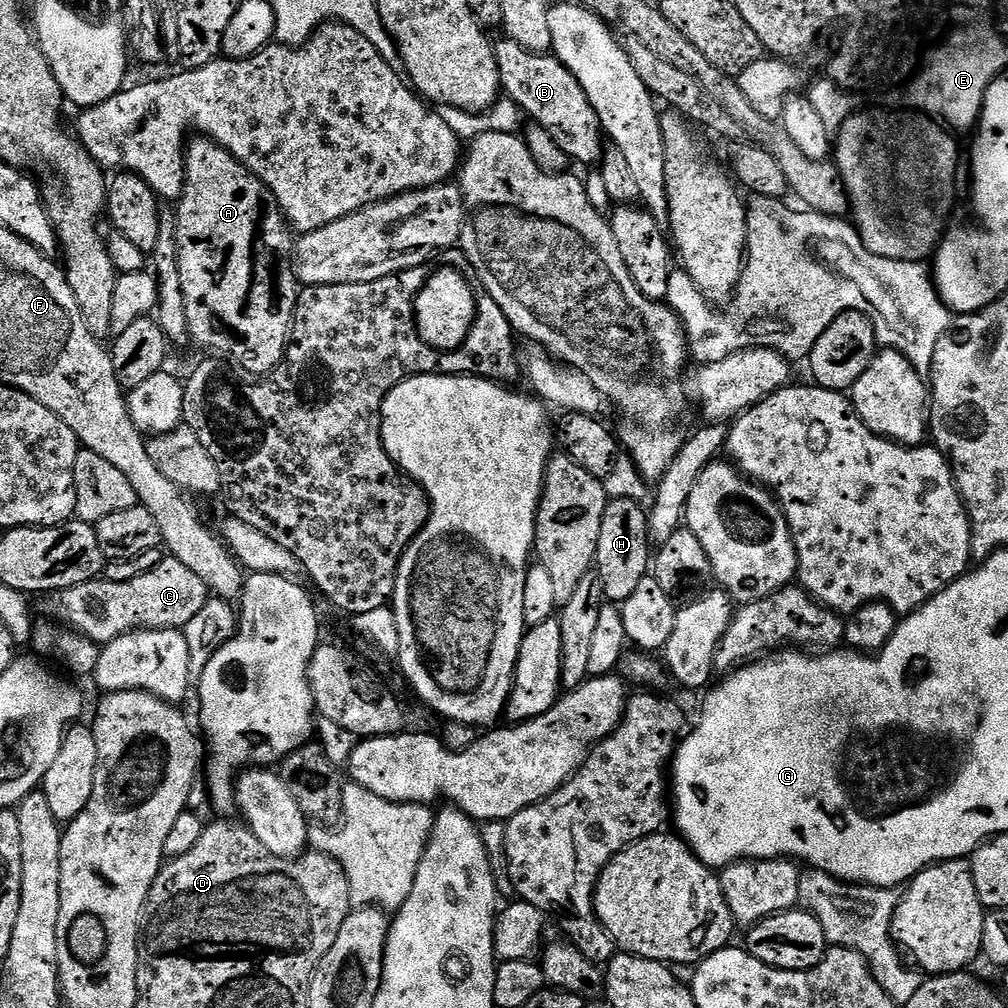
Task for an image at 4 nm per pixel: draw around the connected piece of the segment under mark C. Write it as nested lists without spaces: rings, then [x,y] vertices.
[[[161,558],[153,568],[146,570],[146,574],[138,574],[138,578],[130,582],[110,582],[97,578],[55,593],[55,619],[103,646],[132,629],[183,630],[198,610],[207,606],[209,599],[206,582],[189,567],[173,558]]]

